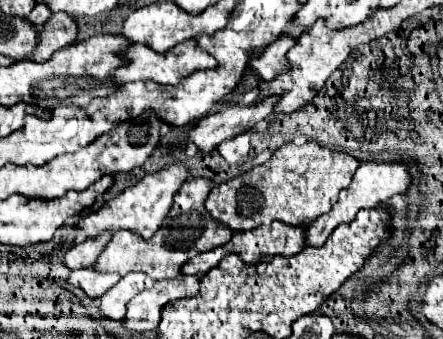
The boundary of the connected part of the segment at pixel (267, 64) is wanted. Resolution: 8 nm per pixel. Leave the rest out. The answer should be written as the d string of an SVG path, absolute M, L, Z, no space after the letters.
M290 35L278 37L274 43L270 43L270 47L262 49L258 55L254 55L254 59L250 59L248 69L258 73L262 81L274 79L276 75L280 75L280 71L288 71L290 63L286 59L286 51L294 47L294 43L298 43L298 39Z

